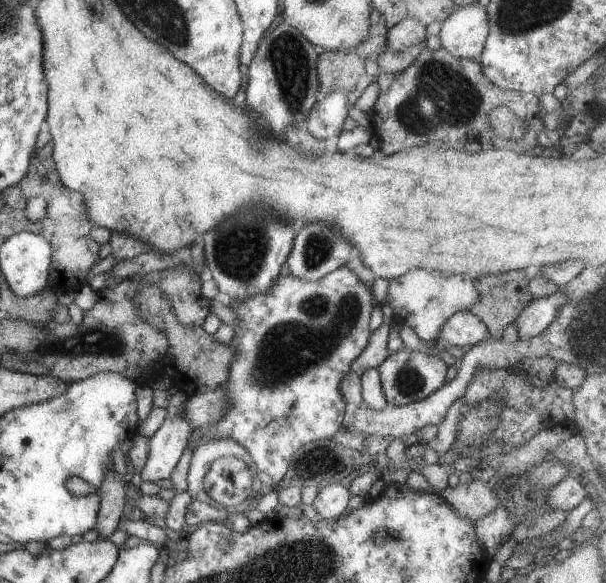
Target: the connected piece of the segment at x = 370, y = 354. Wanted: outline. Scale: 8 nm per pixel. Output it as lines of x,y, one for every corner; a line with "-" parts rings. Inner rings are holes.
388,302
382,304
381,311
382,315
384,315
382,326
371,333
366,349
364,349
361,355
351,365
351,371
357,373
360,377
366,369
377,369
379,367
378,365
384,363
390,356
387,344
390,328
394,321
393,311
392,307
388,305

